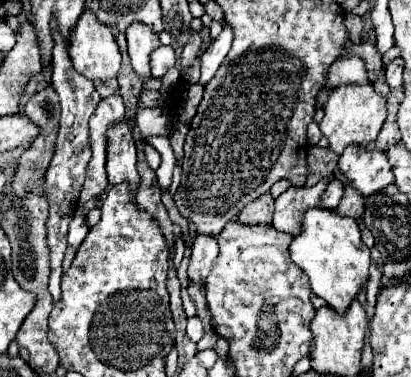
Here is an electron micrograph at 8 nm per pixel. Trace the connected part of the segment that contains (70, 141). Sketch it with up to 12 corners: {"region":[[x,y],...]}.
{"region":[[54,32],[52,88],[60,98],[56,150],[44,176],[46,242],[58,304],[68,224],[86,166],[88,120],[100,96],[72,68]]}

